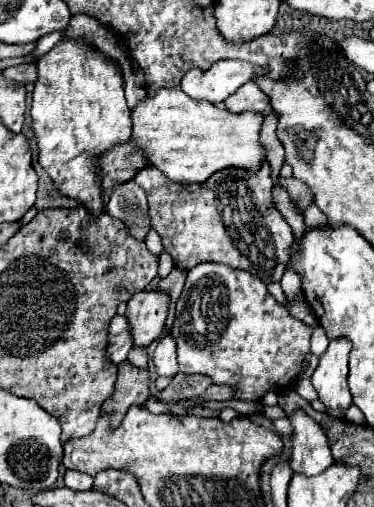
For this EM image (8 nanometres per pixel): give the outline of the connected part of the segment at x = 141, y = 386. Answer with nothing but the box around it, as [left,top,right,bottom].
[102,361,150,427]

